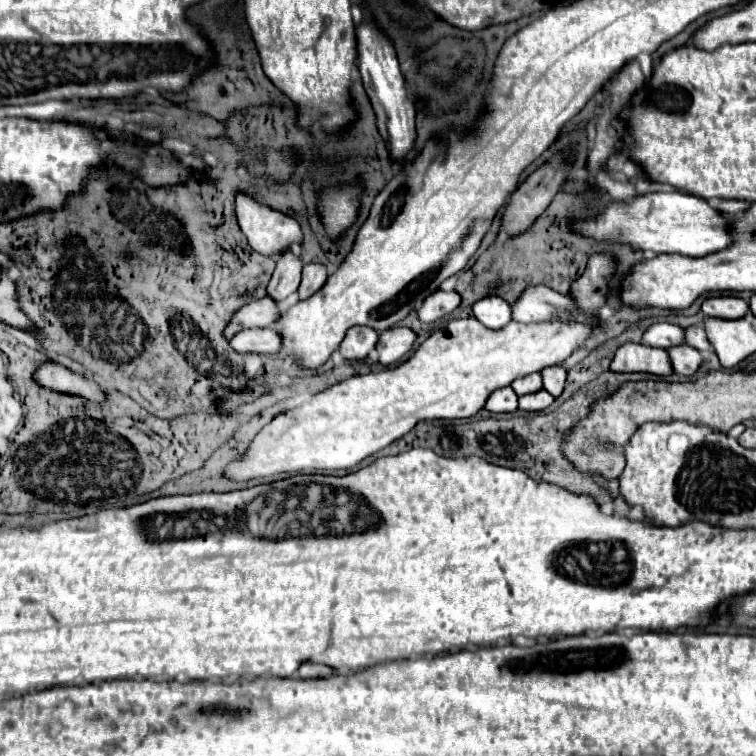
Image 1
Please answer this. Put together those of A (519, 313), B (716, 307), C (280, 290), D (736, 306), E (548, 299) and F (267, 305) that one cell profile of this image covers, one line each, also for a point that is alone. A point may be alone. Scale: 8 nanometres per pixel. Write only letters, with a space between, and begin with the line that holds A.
A E
B D
C
F

